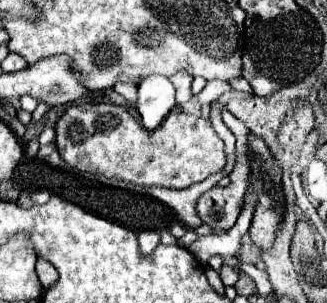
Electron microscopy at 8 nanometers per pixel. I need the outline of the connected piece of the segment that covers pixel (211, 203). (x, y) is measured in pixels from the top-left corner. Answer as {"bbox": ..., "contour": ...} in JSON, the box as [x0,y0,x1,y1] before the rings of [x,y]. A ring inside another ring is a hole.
{"bbox":[197,139,247,231],"contour":[[[245,139],[237,141],[237,165],[231,173],[231,183],[227,187],[213,187],[207,193],[203,193],[197,201],[197,213],[205,225],[209,225],[215,231],[227,231],[235,225],[239,217],[239,203],[247,191],[247,157],[245,157],[247,145]]]}

